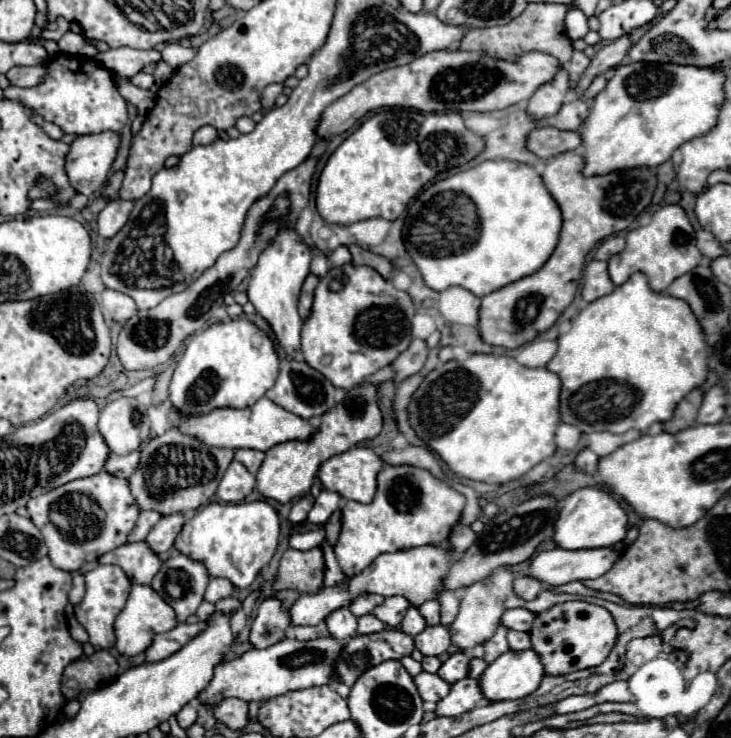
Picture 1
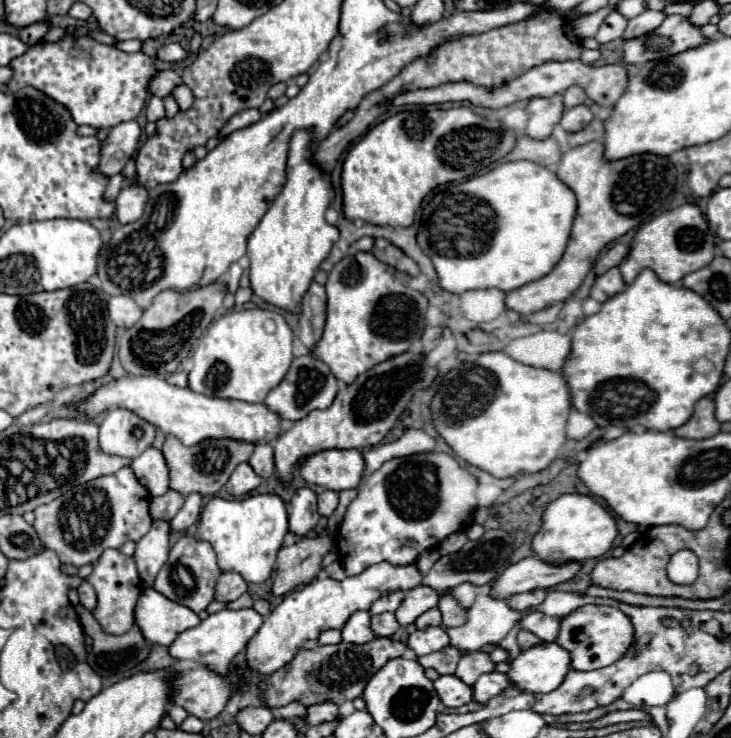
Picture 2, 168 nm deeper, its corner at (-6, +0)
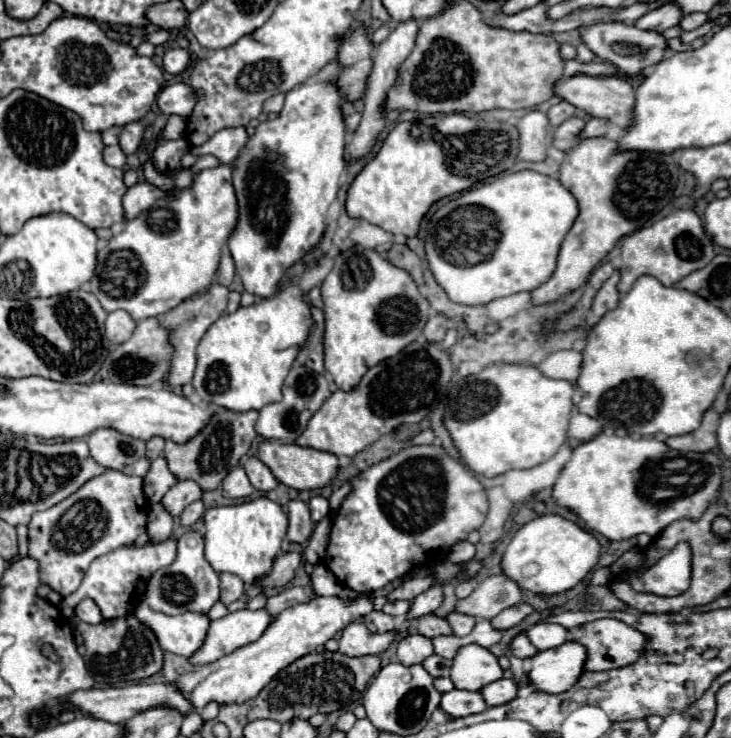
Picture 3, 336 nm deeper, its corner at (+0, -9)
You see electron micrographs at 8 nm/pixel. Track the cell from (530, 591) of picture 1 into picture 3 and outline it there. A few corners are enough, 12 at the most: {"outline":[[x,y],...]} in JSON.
{"outline":[[519,603],[501,611],[491,619],[495,629],[519,625],[533,609],[529,603]]}

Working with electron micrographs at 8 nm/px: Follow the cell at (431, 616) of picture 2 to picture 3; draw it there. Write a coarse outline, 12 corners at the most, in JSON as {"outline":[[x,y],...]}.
{"outline":[[435,613],[415,621],[417,633],[433,639],[451,635],[451,627]]}

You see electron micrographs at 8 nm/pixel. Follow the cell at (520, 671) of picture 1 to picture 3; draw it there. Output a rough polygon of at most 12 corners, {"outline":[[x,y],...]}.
{"outline":[[565,641],[533,657],[529,683],[565,693],[577,683],[585,647]]}

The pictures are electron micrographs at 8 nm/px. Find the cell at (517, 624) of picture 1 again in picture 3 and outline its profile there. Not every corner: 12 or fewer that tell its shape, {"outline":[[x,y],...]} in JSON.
{"outline":[[535,623],[525,635],[539,649],[563,645],[569,631],[561,625]]}

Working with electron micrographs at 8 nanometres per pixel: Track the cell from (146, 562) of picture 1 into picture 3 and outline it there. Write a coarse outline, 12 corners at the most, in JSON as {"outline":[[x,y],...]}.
{"outline":[[157,503],[149,511],[147,535],[159,543],[171,537],[173,517]]}

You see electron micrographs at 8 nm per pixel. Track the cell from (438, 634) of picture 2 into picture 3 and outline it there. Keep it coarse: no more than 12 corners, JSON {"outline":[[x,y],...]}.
{"outline":[[407,635],[397,643],[403,665],[423,663],[433,651],[431,639]]}

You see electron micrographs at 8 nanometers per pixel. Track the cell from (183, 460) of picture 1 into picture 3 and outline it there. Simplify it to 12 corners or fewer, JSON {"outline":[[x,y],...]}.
{"outline":[[219,409],[185,445],[165,441],[177,479],[217,489],[255,439],[257,411]]}

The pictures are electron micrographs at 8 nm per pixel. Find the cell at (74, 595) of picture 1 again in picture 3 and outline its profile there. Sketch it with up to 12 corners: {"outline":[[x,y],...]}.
{"outline":[[83,599],[75,613],[85,623],[101,623],[101,611],[93,599]]}

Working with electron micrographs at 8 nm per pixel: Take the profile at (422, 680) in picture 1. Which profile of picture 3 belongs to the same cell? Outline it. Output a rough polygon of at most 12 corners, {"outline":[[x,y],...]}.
{"outline":[[477,691],[443,693],[441,709],[451,717],[481,713],[487,705]]}

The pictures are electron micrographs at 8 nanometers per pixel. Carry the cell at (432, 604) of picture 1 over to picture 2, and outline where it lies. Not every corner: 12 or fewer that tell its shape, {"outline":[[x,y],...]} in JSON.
{"outline":[[451,594],[439,598],[445,628],[467,622],[463,608]]}

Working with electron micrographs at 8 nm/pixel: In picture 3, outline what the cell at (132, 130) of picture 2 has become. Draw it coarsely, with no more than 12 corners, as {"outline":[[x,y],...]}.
{"outline":[[127,123],[119,135],[125,155],[139,149],[141,123]]}

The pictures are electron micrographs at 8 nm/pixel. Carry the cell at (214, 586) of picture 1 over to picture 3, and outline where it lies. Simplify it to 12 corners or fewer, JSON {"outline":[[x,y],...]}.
{"outline":[[221,573],[223,605],[243,597],[245,583],[233,573]]}

